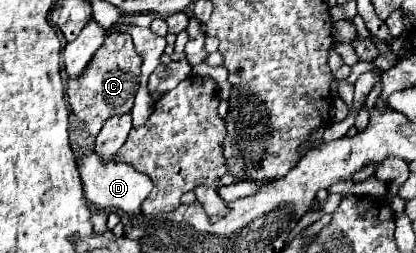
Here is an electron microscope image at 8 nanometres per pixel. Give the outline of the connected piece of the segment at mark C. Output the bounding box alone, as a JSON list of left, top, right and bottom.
[67,34,143,134]

